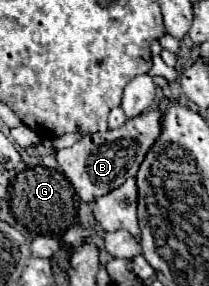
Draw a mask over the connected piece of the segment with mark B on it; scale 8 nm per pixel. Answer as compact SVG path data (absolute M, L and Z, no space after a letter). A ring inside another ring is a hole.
M146 111L134 119L128 119L120 129L108 129L104 133L90 133L76 141L72 147L58 149L56 161L62 173L70 179L80 201L96 201L98 197L110 193L118 185L126 181L126 177L134 177L138 173L140 163L144 161L148 149L162 133L162 111Z

